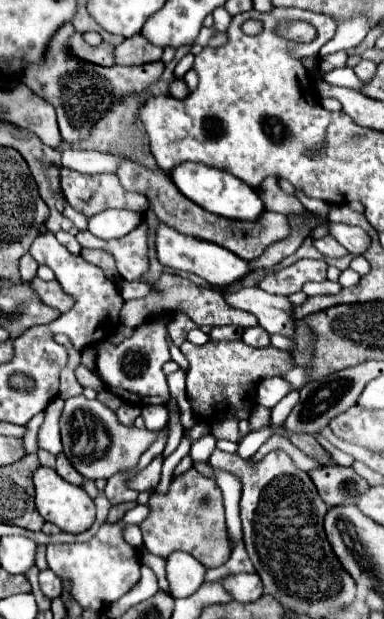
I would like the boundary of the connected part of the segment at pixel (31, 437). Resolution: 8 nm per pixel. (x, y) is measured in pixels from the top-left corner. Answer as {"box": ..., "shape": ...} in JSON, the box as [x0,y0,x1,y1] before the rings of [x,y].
{"box":[23,412,45,452],"shape":[[[41,412],[41,414],[37,414],[37,416],[27,424],[27,434],[25,434],[23,442],[25,442],[25,448],[27,448],[29,452],[37,452],[37,450],[39,450],[39,446],[37,446],[37,430],[39,430],[39,426],[43,424],[43,418],[45,418],[45,414]]]}

